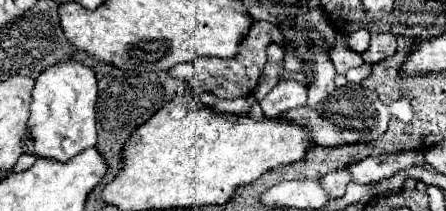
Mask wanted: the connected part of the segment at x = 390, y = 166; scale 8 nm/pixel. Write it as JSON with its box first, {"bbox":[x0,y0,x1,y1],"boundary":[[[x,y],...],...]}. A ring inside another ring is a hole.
{"bbox":[348,150,428,184],"boundary":[[[408,150],[408,152],[396,152],[392,156],[376,156],[376,158],[364,158],[358,164],[348,166],[352,172],[352,180],[358,184],[376,184],[392,178],[400,170],[408,170],[412,166],[428,168],[423,162],[423,152]]]}

